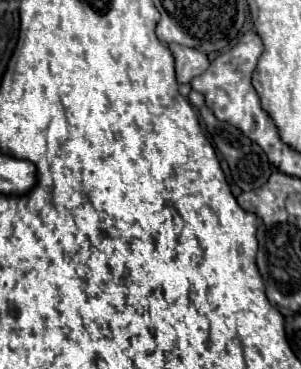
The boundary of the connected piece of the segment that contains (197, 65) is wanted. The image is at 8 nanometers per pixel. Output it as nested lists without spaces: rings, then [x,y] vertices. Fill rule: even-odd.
[[[170,44],[168,48],[176,58],[176,80],[180,84],[188,84],[194,76],[200,76],[206,68],[210,68],[208,56],[196,48],[186,48],[180,44]]]

